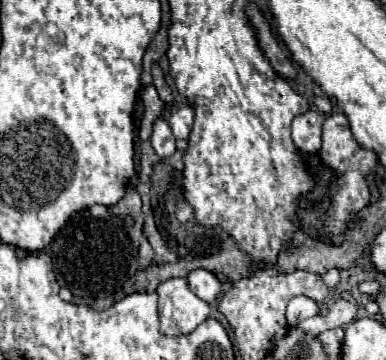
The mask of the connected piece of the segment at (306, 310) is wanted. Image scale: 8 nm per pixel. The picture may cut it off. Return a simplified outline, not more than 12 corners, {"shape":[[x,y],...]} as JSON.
{"shape":[[294,296],[286,308],[288,326],[296,326],[320,308],[306,296]]}

